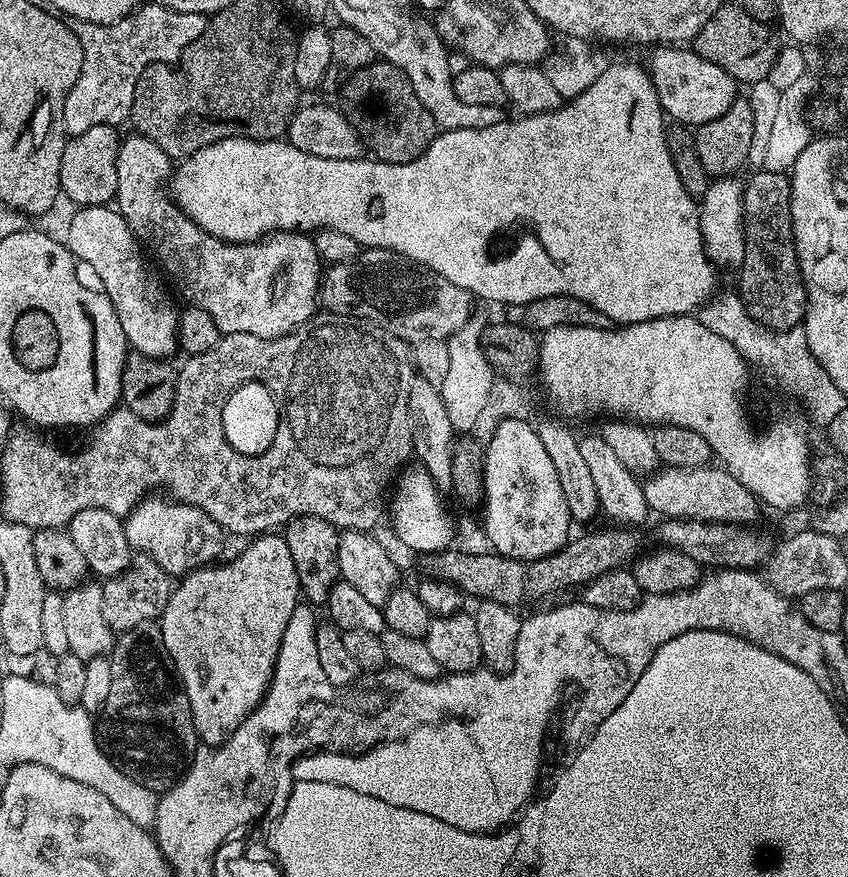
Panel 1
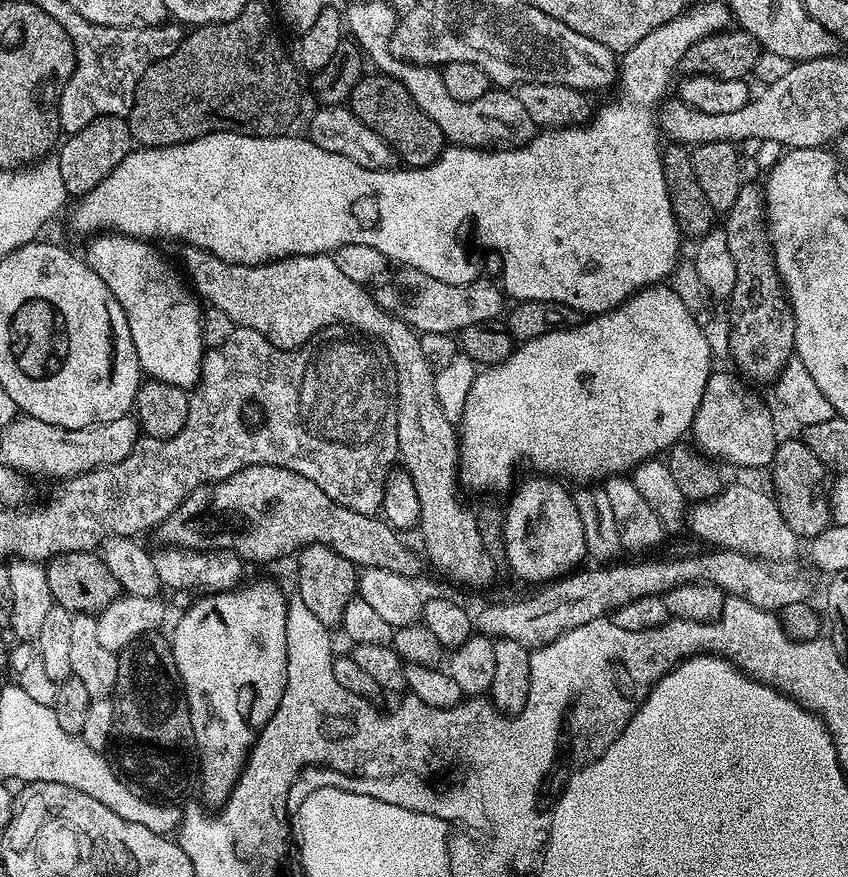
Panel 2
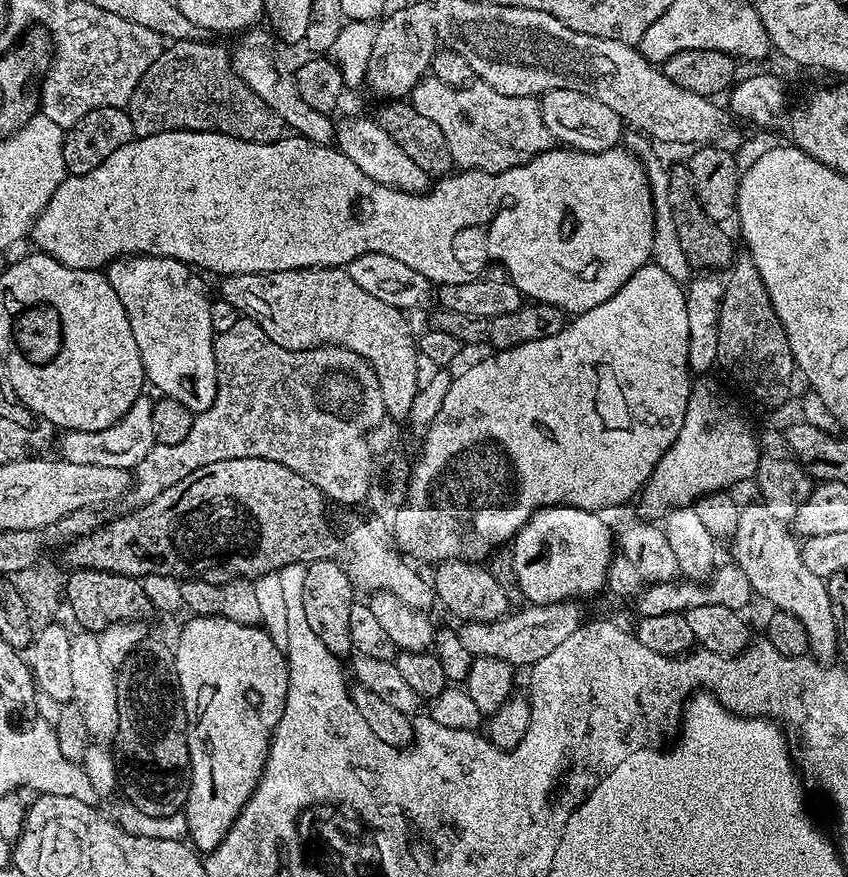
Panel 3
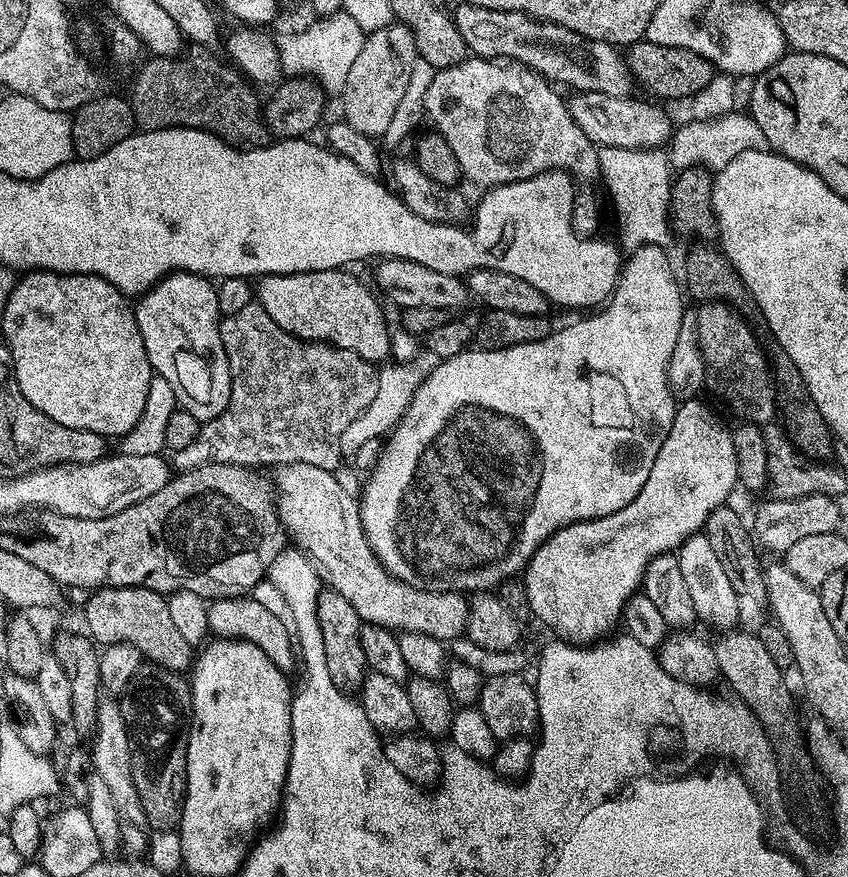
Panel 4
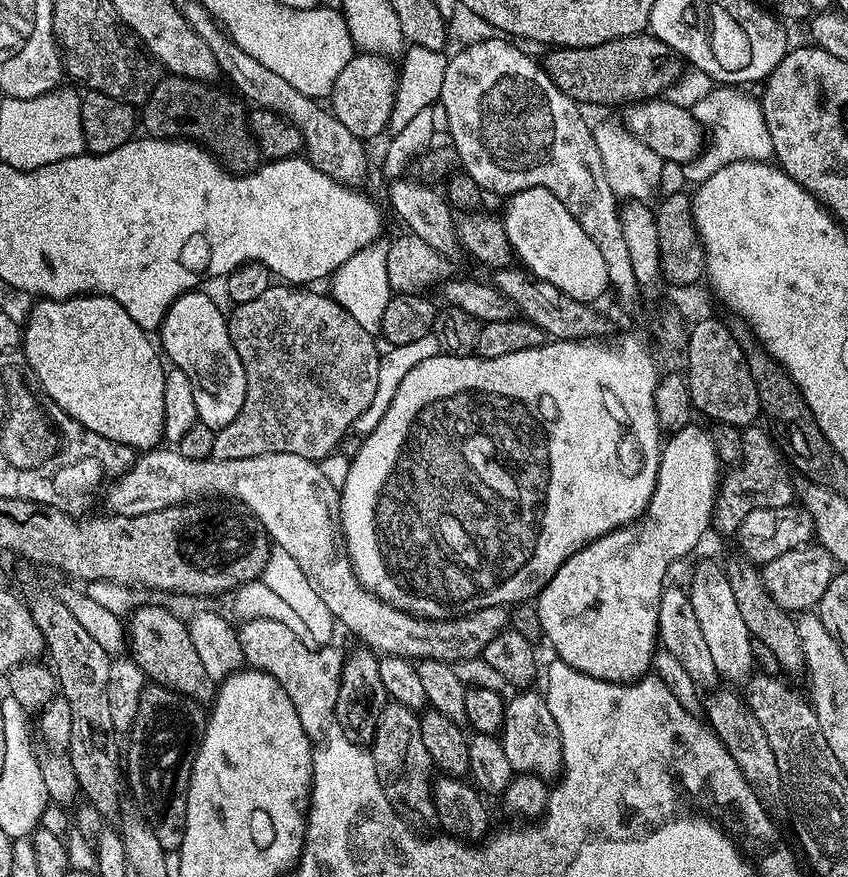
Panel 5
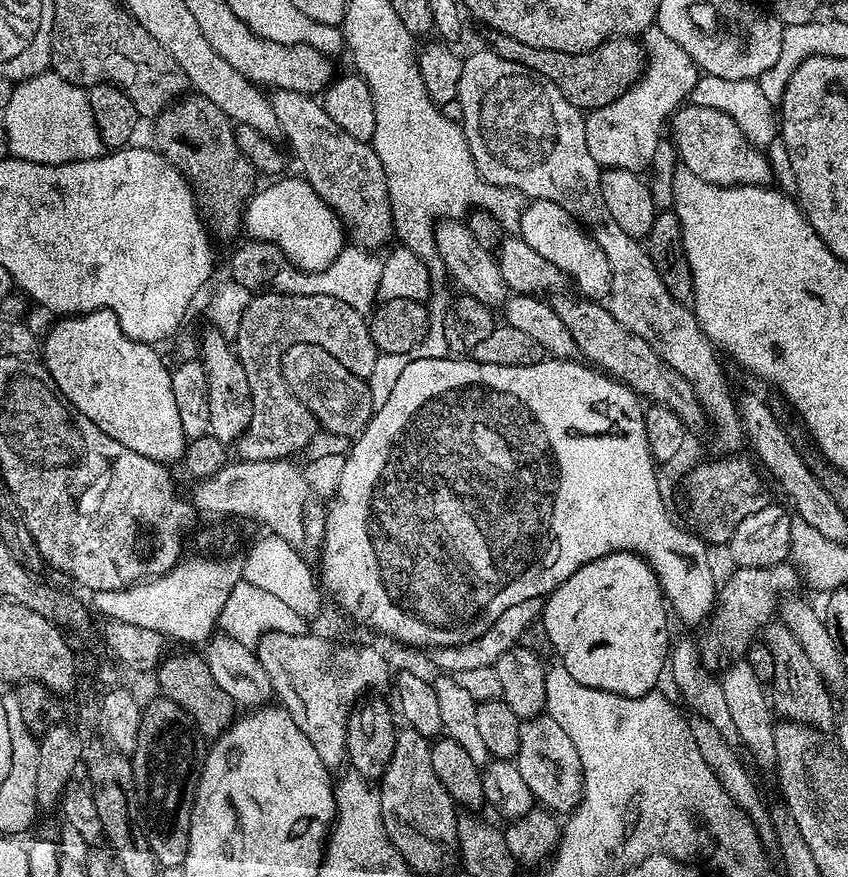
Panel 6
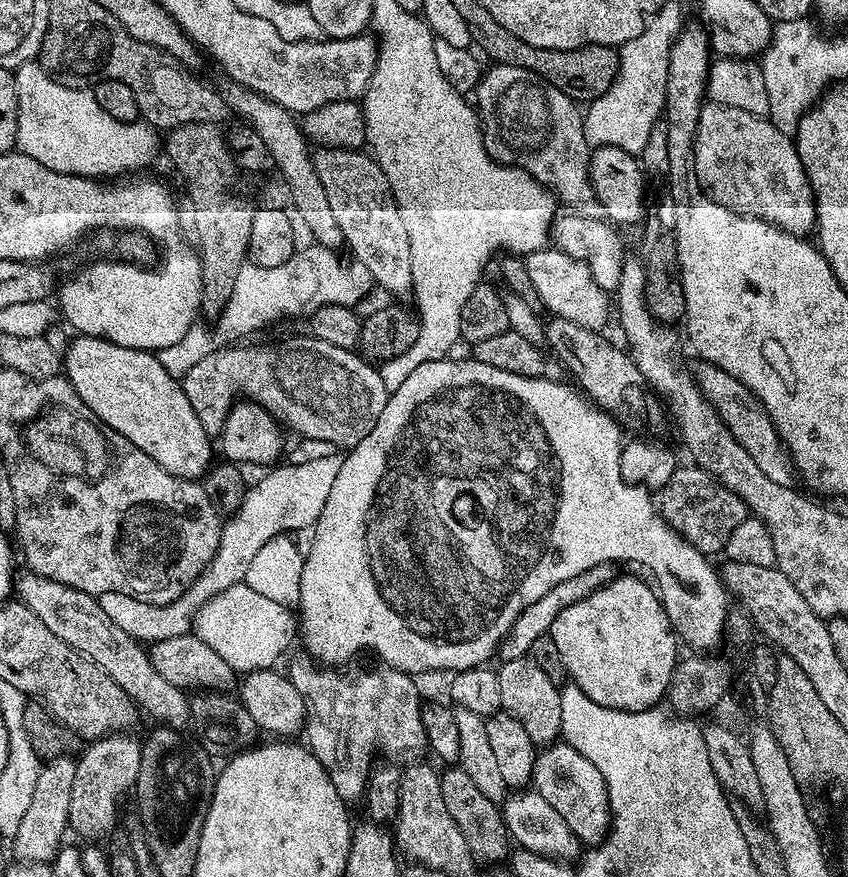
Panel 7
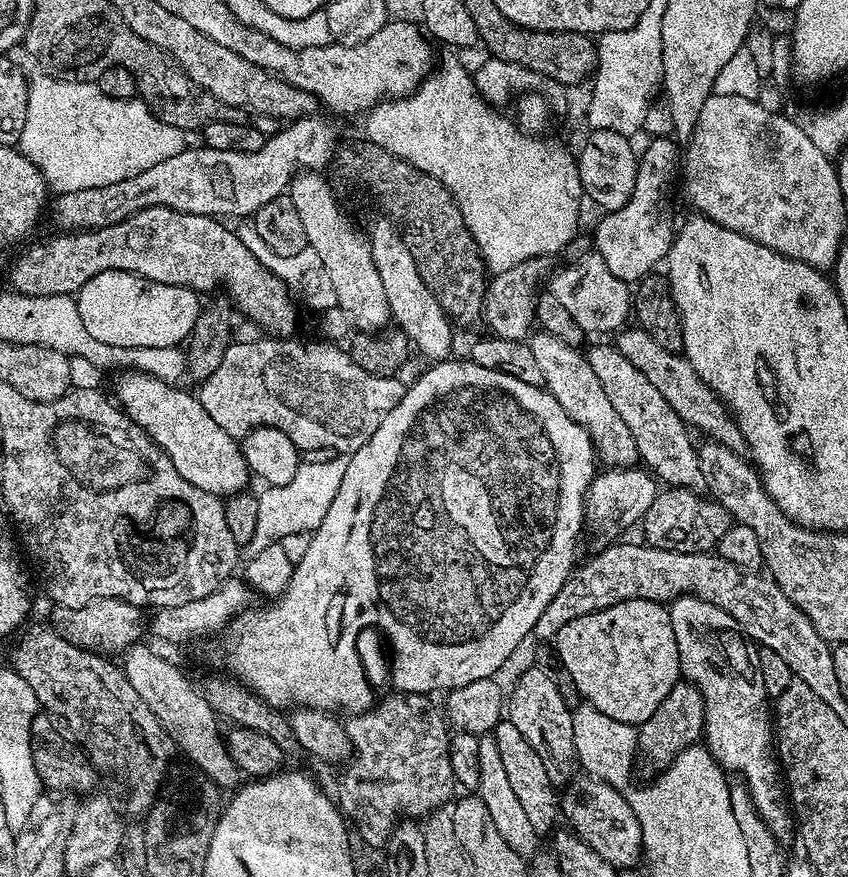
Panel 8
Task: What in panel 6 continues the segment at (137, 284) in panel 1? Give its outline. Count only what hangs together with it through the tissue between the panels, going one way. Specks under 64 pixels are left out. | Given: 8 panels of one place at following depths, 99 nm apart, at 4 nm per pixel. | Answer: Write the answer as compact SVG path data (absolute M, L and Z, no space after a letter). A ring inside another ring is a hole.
M208 330L200 340L199 359L204 366L208 390L208 432L226 446L231 445L250 426L252 395L246 370L236 356L235 347L223 332Z

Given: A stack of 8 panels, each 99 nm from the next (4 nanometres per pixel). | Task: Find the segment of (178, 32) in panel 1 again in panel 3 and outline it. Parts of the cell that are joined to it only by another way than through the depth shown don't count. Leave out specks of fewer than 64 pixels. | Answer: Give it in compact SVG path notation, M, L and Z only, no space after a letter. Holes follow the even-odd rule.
M107 12L104 16L96 16L96 36L88 36L88 44L92 44L92 52L76 52L76 44L54 44L55 63L38 84L38 104L42 114L50 118L50 122L58 122L58 126L65 130L74 127L95 108L127 109L134 86L138 86L142 74L146 74L146 70L158 62L164 53L166 40L150 30L150 26L138 26L138 22L130 22L126 18L118 18L118 14Z

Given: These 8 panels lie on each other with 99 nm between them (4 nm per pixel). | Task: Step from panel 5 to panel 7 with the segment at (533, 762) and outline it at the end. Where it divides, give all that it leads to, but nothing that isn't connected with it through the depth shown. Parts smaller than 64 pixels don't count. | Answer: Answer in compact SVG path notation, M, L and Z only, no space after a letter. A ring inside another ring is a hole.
M563 742L547 745L537 755L531 787L542 794L542 798L546 798L546 802L550 802L554 810L558 810L581 845L595 846L608 835L612 812L608 805L606 782L602 774L598 774L594 762L578 754L574 746Z

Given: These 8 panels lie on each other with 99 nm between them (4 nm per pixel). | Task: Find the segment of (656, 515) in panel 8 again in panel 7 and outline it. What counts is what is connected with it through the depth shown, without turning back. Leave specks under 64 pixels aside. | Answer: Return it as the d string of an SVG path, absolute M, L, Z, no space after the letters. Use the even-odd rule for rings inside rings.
M678 466L674 474L670 474L670 482L659 489L658 511L668 525L690 546L694 546L705 556L712 558L723 553L726 542L730 542L730 534L734 526L742 526L750 513L742 498L734 494L726 486L713 480L708 472L695 466Z

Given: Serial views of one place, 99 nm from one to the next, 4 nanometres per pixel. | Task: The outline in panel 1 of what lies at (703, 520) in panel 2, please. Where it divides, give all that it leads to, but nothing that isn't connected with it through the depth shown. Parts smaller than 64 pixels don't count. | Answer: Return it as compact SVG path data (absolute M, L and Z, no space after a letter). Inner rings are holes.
M705 466L703 468L670 468L661 467L655 474L643 481L644 493L649 509L653 513L661 512L659 515L664 518L686 518L687 520L705 520L715 524L742 524L752 526L757 523L762 505L734 474L730 474L724 466Z

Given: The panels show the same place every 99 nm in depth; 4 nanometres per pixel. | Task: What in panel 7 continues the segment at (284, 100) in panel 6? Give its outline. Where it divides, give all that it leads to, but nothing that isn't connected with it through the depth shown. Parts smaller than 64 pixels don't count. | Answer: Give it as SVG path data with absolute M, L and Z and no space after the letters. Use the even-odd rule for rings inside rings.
M323 146L317 147L312 152L312 161L314 162L314 170L318 170L318 182L322 182L322 190L326 190L326 199L330 202L330 211L334 214L334 219L338 222L338 230L342 230L344 235L344 242L347 251L352 251L351 254L355 260L362 262L366 266L366 270L370 270L373 281L388 290L393 296L402 298L400 296L409 295L412 289L413 270L412 259L410 258L410 237L406 235L406 229L402 223L402 214L398 214L398 206L396 199L392 196L392 187L386 178L386 174L382 170L382 166L378 166L378 162L371 154L364 150L357 150L354 148L325 148Z

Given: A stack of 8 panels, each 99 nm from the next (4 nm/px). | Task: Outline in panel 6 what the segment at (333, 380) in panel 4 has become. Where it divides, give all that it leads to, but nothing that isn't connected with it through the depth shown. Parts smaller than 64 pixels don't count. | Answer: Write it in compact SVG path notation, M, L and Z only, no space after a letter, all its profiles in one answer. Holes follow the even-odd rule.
M264 290L259 294L253 295L249 299L246 310L242 310L242 322L238 322L238 330L234 337L234 347L236 356L242 362L242 366L246 370L246 378L250 386L250 394L252 395L252 413L250 414L250 426L246 426L246 430L234 442L235 455L241 460L287 460L295 457L295 452L300 452L318 433L318 425L312 411L306 407L300 399L296 397L295 391L288 390L284 392L284 376L280 373L280 363L284 360L284 351L295 349L297 344L317 344L322 346L322 350L326 350L330 354L334 354L334 358L338 358L338 362L342 362L342 366L346 366L346 370L350 370L350 374L355 376L367 377L370 370L374 370L374 362L378 355L376 347L374 346L374 338L370 338L370 330L368 329L368 321L365 313L354 310L354 306L346 306L346 302L342 302L338 298L330 298L330 294L286 294L285 292L278 292L275 290Z

